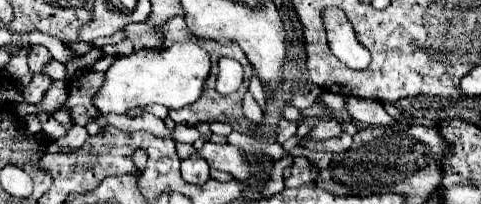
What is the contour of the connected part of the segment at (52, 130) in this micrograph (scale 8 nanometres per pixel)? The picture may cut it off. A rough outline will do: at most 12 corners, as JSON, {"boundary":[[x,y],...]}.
{"boundary":[[39,110],[43,132],[49,138],[65,136],[67,128],[53,116]]}

